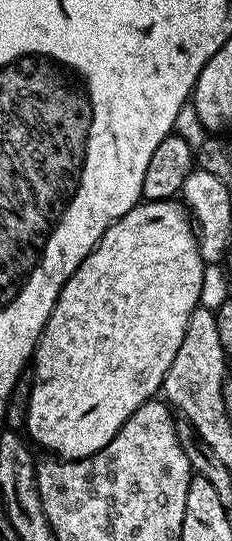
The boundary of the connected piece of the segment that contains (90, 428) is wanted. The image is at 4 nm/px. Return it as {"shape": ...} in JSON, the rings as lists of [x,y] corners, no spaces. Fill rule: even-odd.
{"shape":[[[178,199],[174,200],[149,200],[146,202],[140,202],[135,207],[129,209],[122,218],[116,222],[116,224],[110,224],[107,228],[106,234],[99,240],[99,244],[95,247],[91,253],[81,262],[81,266],[77,266],[77,270],[69,278],[69,282],[65,282],[65,286],[61,290],[61,294],[57,298],[57,302],[53,306],[53,314],[49,314],[49,322],[45,326],[45,330],[41,334],[39,339],[39,345],[35,347],[35,355],[33,357],[33,369],[35,368],[35,376],[33,375],[33,383],[31,385],[31,397],[29,398],[29,410],[27,411],[27,422],[25,425],[25,432],[32,441],[36,440],[43,448],[48,448],[48,453],[54,454],[56,457],[64,460],[83,460],[86,456],[93,455],[97,450],[101,450],[108,444],[111,439],[114,438],[121,430],[121,426],[138,410],[146,400],[152,399],[162,389],[163,380],[167,377],[167,371],[169,366],[173,366],[173,358],[177,358],[177,350],[181,350],[181,342],[185,338],[185,330],[189,326],[189,318],[194,314],[196,308],[200,307],[201,301],[199,300],[203,296],[203,268],[205,269],[205,261],[201,250],[199,249],[199,237],[193,227],[193,221],[190,212]]]}

